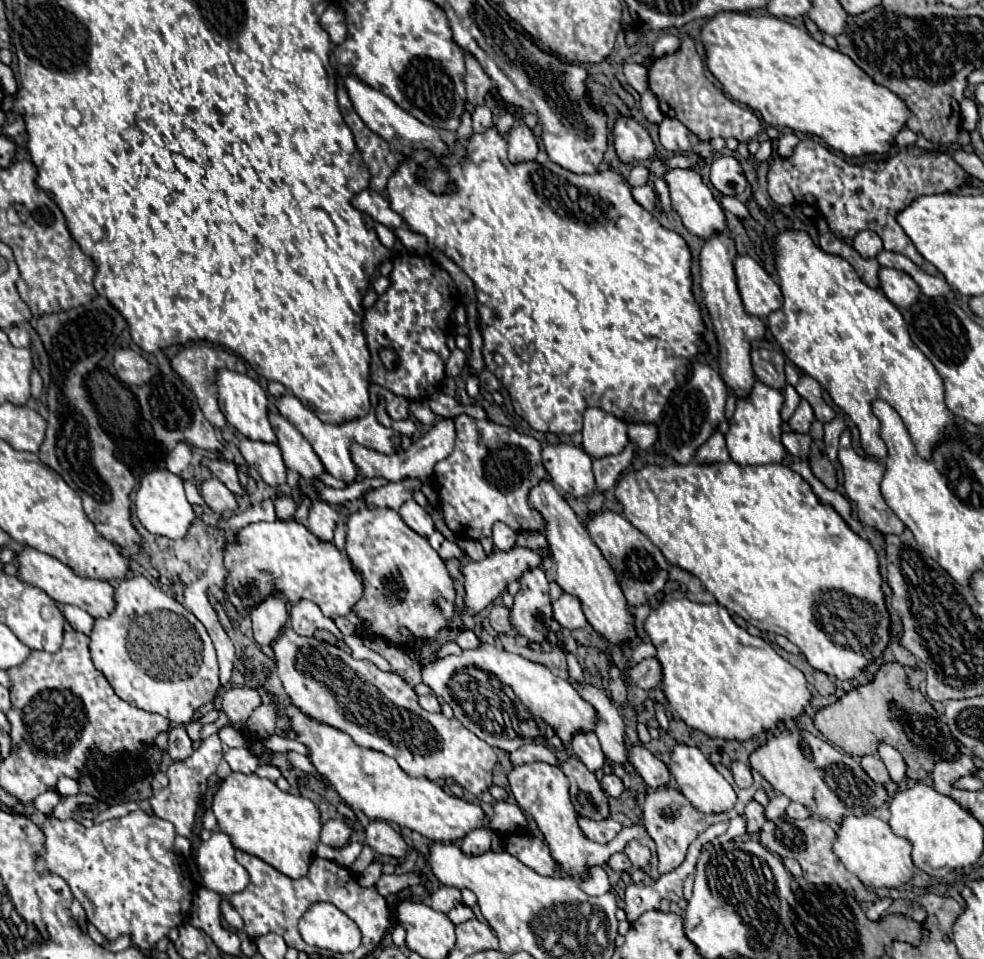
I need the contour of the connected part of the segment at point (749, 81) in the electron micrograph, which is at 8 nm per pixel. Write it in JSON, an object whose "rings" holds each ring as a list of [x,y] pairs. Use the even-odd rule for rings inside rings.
{"rings":[[[729,11],[729,13],[717,13],[717,15],[703,27],[701,37],[703,37],[705,49],[707,49],[707,67],[709,67],[709,71],[717,77],[717,81],[723,85],[723,89],[731,95],[733,101],[745,103],[745,105],[749,105],[753,111],[759,111],[761,117],[763,117],[769,125],[773,125],[773,127],[789,127],[789,129],[793,129],[795,133],[801,131],[801,133],[817,135],[817,137],[821,137],[831,149],[841,151],[841,153],[845,153],[847,157],[863,157],[863,155],[875,155],[875,153],[885,155],[885,153],[889,153],[891,147],[895,147],[895,145],[893,145],[893,137],[897,137],[897,135],[905,129],[905,121],[911,117],[909,105],[905,105],[905,101],[901,101],[901,97],[897,97],[893,91],[885,89],[883,85],[877,85],[877,83],[873,81],[873,77],[869,77],[861,67],[857,67],[857,65],[851,61],[851,57],[847,57],[845,53],[841,53],[841,51],[837,51],[837,49],[831,49],[831,47],[827,47],[827,45],[823,45],[823,43],[811,39],[809,33],[797,29],[795,25],[791,25],[791,23],[785,21],[785,19],[777,19],[777,17],[773,17],[773,15],[757,15],[757,17],[755,17],[755,15],[733,13],[733,11]]]}

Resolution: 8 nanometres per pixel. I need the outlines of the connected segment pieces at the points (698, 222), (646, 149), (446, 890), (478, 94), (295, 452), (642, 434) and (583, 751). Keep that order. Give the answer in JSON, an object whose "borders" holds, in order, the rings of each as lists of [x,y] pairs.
{"borders":[[[[667,169],[663,179],[667,181],[667,187],[671,193],[671,205],[677,211],[677,215],[681,217],[683,225],[689,229],[689,233],[693,233],[701,239],[707,239],[711,233],[727,229],[721,205],[715,201],[711,189],[701,181],[701,177],[695,169]]],[[[619,115],[611,129],[613,147],[621,163],[647,161],[655,157],[655,143],[647,129],[643,129],[631,115]]],[[[439,887],[431,895],[431,907],[441,913],[449,913],[453,907],[461,905],[461,891],[455,887]]],[[[465,51],[465,67],[467,67],[467,75],[465,75],[467,101],[471,105],[481,105],[483,97],[491,89],[491,79],[483,71],[483,67],[479,65],[479,61],[471,53],[467,53],[467,51]]],[[[269,411],[269,423],[273,425],[273,431],[277,435],[277,445],[289,469],[297,471],[305,479],[315,479],[325,471],[325,467],[319,463],[319,457],[311,449],[309,441],[283,415]]],[[[633,423],[627,427],[629,439],[637,443],[639,449],[647,449],[657,441],[657,425],[655,423]]],[[[575,733],[571,739],[571,749],[593,773],[599,771],[605,763],[605,755],[595,733]]]]}

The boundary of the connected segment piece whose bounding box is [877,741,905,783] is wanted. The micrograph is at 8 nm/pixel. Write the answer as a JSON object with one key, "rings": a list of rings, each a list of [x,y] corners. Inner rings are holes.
{"rings":[[[881,741],[881,745],[877,747],[877,751],[879,751],[879,757],[885,763],[891,779],[895,783],[901,783],[905,779],[905,761],[903,761],[901,753],[897,749],[893,749],[891,745],[887,745],[885,741]]]}

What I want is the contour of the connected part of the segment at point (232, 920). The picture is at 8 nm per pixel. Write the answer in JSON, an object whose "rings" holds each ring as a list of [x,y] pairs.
{"rings":[[[221,897],[221,913],[223,913],[223,919],[225,919],[231,927],[235,927],[237,931],[241,931],[243,919],[239,917],[239,913],[231,907],[231,903],[229,903],[225,897]]]}

